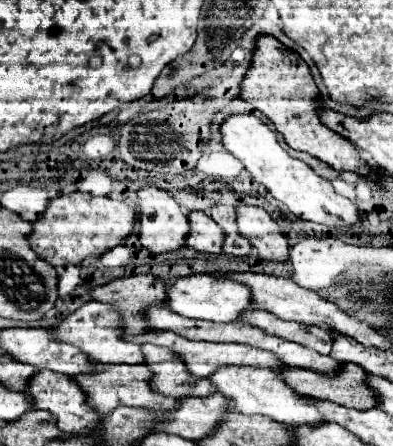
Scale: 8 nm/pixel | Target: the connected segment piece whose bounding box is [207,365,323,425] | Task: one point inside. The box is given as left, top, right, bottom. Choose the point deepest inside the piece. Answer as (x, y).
(249, 390)

